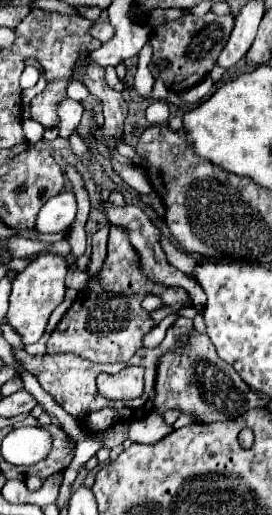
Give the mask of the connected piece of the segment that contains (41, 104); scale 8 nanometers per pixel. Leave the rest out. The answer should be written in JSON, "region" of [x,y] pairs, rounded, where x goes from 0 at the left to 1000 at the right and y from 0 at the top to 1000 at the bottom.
{"region":[[[257,150],[243,153],[199,153],[169,165],[169,173],[132,184],[110,200],[110,227],[125,235],[140,235],[154,247],[184,250],[184,247],[206,247],[213,243],[213,204],[228,192],[243,192],[243,173],[250,173],[250,161],[257,161]]]}

